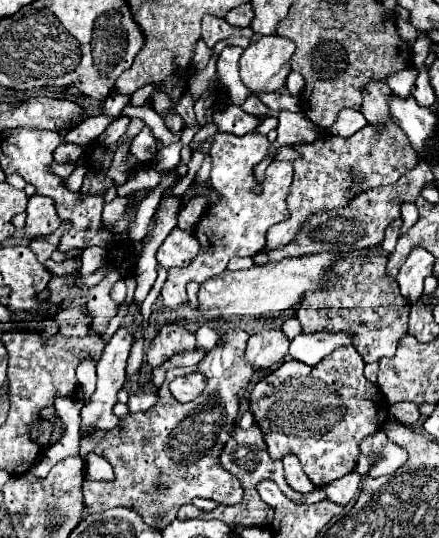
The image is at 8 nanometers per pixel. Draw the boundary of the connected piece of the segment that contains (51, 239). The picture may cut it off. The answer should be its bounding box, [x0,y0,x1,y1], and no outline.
[29,222,67,264]

